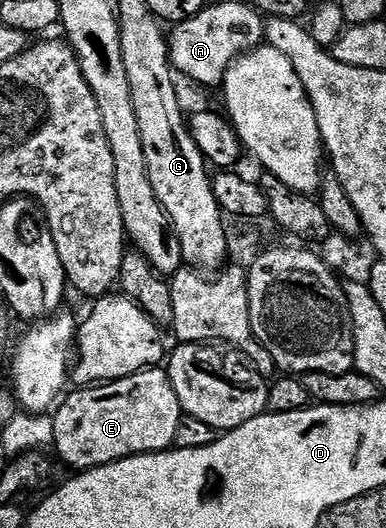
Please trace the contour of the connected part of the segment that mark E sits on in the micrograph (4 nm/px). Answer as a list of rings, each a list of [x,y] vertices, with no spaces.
[[[146,368],[114,382],[74,391],[74,394],[64,395],[52,415],[52,449],[57,450],[58,456],[70,466],[70,471],[99,468],[121,458],[155,454],[173,446],[175,428],[179,428],[183,411],[179,396],[175,396],[175,388],[164,369]]]

